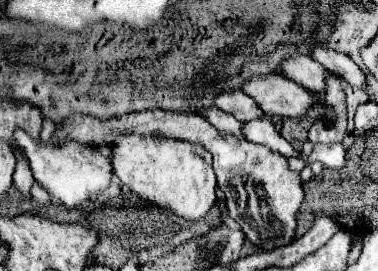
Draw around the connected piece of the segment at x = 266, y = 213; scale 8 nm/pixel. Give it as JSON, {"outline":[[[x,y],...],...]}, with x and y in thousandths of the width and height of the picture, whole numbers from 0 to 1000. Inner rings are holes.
{"outline":[[[373,410],[347,417],[294,446],[262,446],[235,424],[193,417],[167,446],[156,483],[146,483],[146,520],[204,520],[251,542],[246,528],[267,528],[294,542],[315,498],[362,491],[362,498],[431,498],[437,513],[505,520],[542,542],[563,565],[563,624],[574,646],[574,683],[595,712],[606,801],[622,808],[648,875],[685,919],[728,919],[738,904],[765,904],[778,882],[783,849],[783,786],[802,749],[802,683],[791,638],[759,616],[759,594],[743,565],[728,565],[696,535],[675,535],[664,520],[632,520],[616,498],[585,498],[542,432],[532,424],[474,424],[447,410]]]}

